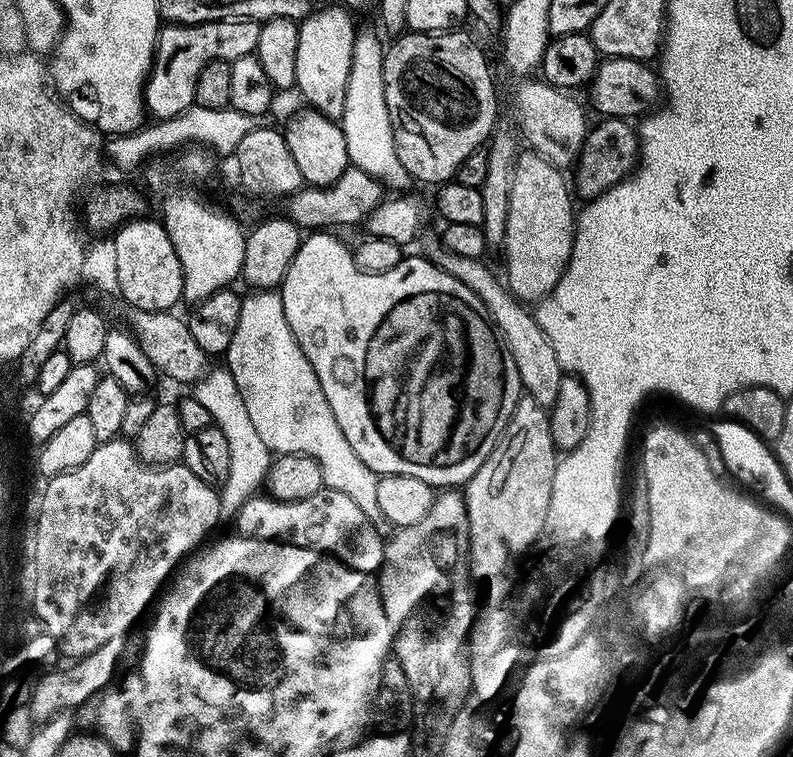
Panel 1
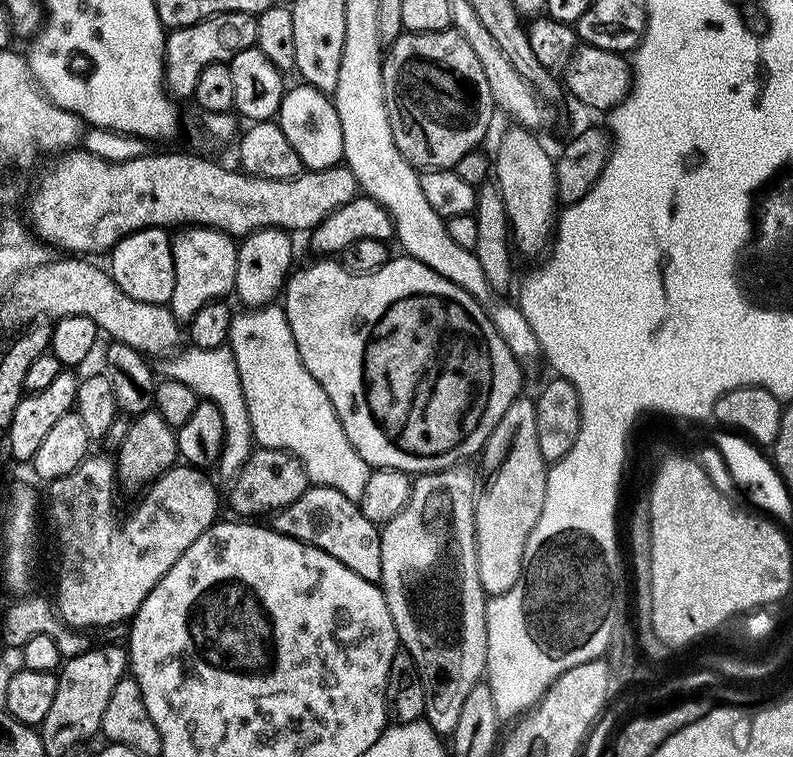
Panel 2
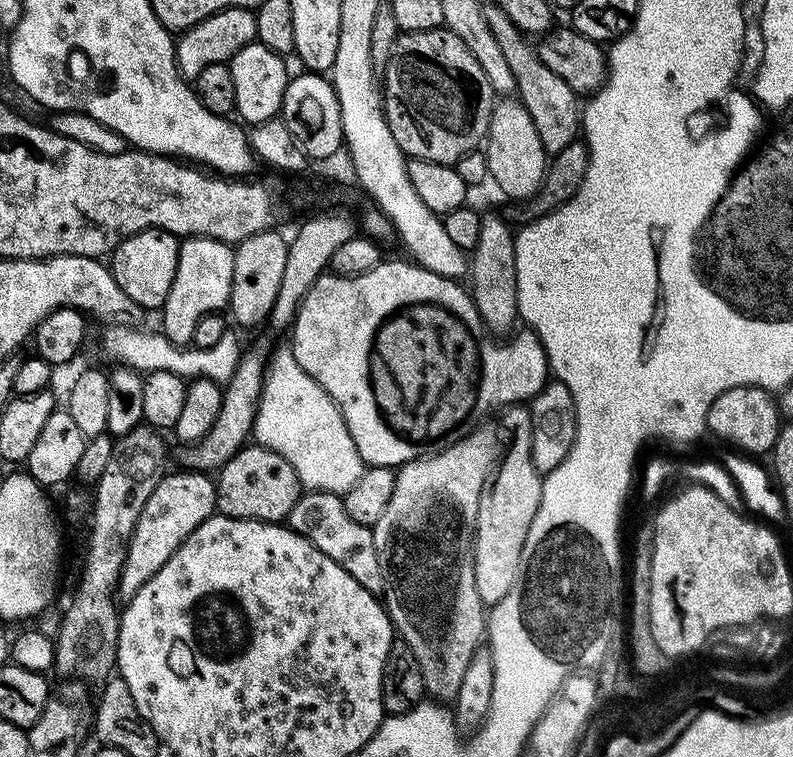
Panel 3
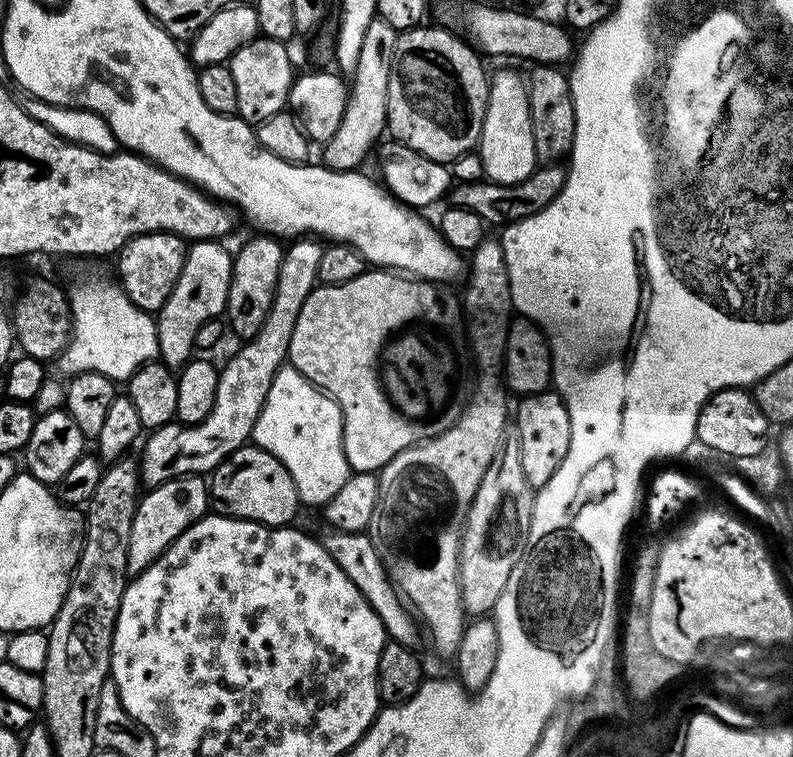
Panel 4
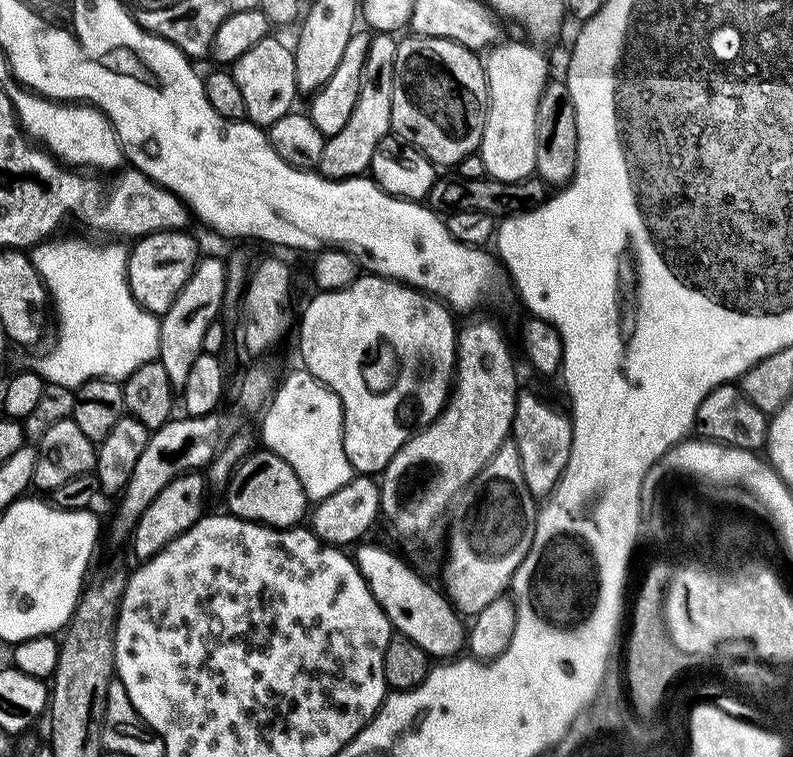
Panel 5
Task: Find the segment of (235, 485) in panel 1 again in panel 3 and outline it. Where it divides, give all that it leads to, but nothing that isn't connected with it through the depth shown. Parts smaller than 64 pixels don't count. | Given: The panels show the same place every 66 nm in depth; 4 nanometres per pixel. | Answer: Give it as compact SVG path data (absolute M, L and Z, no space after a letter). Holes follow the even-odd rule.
M108 326L104 332L104 352L112 360L118 360L121 365L135 370L155 370L161 368L170 373L176 373L187 379L208 379L223 386L233 377L240 360L242 347L240 340L232 328L227 328L220 340L208 349L193 346L172 344L163 334L156 336L152 332L139 332L136 326Z

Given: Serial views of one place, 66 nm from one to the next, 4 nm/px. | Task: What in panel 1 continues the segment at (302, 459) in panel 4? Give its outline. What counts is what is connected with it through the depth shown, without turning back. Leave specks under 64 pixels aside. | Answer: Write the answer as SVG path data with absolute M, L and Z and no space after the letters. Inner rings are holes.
M279 291L248 293L248 297L241 299L241 313L226 353L226 367L238 384L259 437L273 453L293 452L314 458L322 470L324 487L346 494L379 532L387 533L389 522L378 510L378 473L370 470L354 454L354 446L346 442L346 434L342 434L342 426L338 426L330 402L326 402L326 394L322 394L322 386L286 322Z

